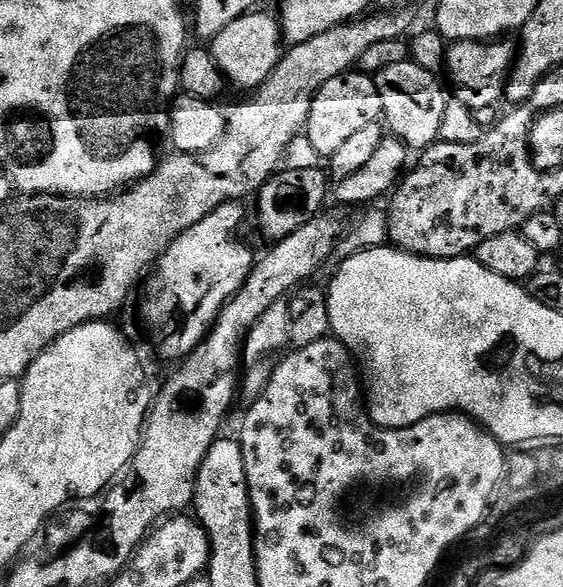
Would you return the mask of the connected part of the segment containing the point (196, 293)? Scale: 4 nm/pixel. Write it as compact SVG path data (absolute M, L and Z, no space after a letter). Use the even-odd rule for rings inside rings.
M237 201L216 207L216 211L204 215L200 223L179 233L158 258L154 278L146 289L142 317L154 328L156 336L163 336L158 341L158 353L164 360L189 357L206 340L218 312L230 302L236 291L240 291L244 279L248 279L256 253L238 238L246 221L242 207Z

